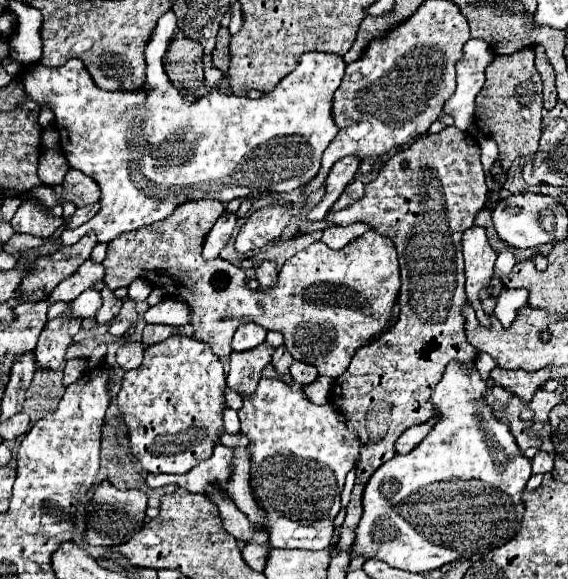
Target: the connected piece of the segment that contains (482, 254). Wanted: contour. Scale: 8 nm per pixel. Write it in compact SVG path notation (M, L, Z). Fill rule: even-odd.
M470 227L462 235L462 253L466 261L466 297L474 305L478 323L490 325L492 319L482 309L480 293L492 281L492 267L498 253L490 247L486 231L482 227Z

